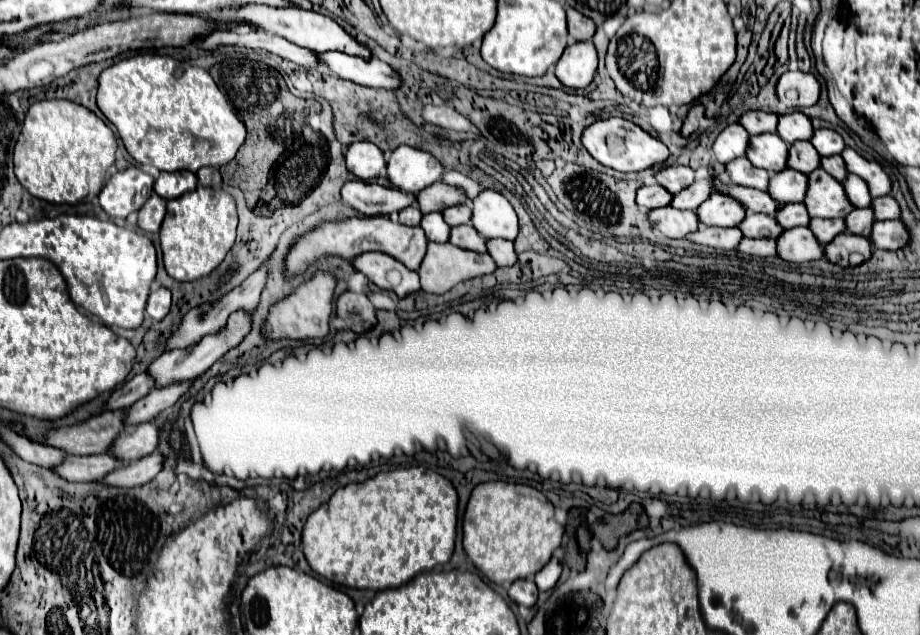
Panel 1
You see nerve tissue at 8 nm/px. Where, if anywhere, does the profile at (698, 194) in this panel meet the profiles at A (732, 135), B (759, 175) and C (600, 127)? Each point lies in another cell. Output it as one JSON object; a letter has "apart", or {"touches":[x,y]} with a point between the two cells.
{"A":"apart","B":"apart","C":"apart"}

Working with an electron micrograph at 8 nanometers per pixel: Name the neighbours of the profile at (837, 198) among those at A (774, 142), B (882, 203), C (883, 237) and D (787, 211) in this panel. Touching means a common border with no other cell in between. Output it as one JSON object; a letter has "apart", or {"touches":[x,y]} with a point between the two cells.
{"A":"apart","B":"apart","C":"apart","D":{"touches":[806,210]}}

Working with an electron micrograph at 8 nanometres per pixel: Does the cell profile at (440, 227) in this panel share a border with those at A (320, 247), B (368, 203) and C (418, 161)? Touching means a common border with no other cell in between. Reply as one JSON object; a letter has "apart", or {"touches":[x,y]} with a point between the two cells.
{"A":{"touches":[423,232]},"B":"apart","C":"apart"}

